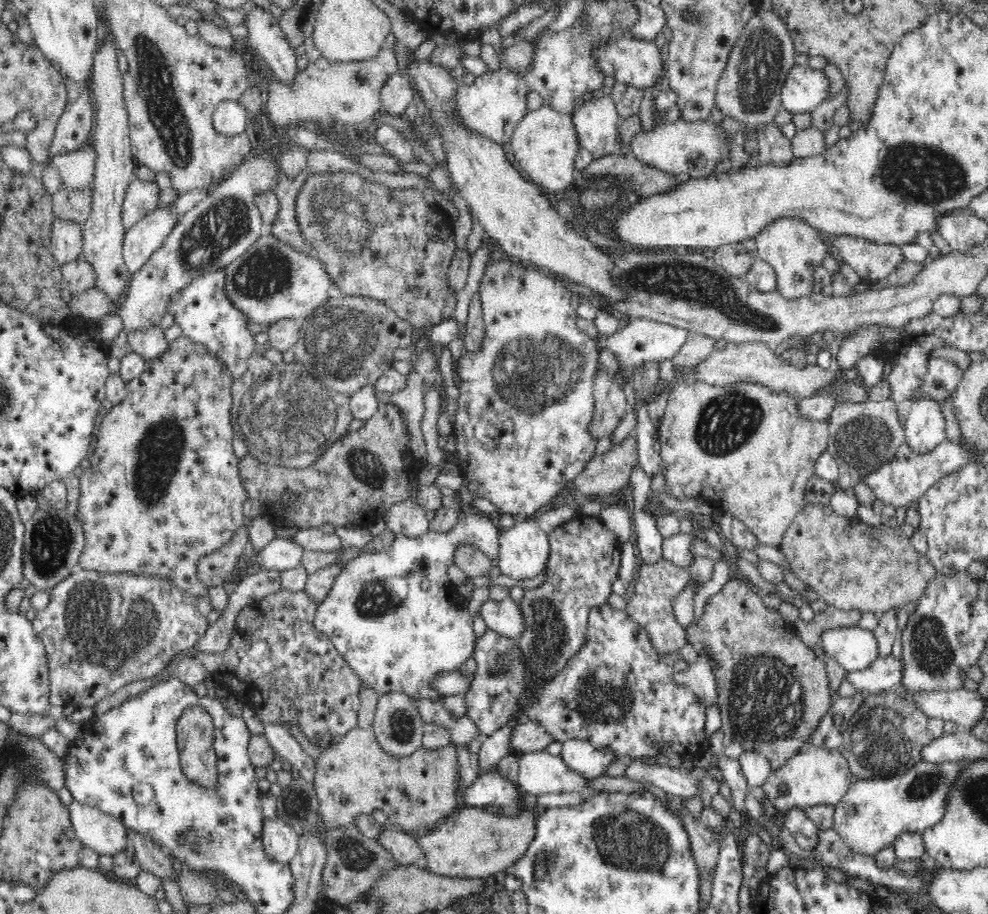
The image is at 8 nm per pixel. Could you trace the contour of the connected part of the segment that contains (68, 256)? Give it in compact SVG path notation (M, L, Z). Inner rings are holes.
M54 220L51 228L51 253L58 265L75 261L83 254L82 231L78 223Z

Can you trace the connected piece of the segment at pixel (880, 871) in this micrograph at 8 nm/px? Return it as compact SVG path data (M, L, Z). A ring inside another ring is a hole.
M834 829L818 830L818 842L811 852L812 857L820 858L828 866L838 868L848 875L870 878L874 883L886 884L904 888L904 876L896 868L888 869L877 866L875 857L872 855L858 854L848 846ZM896 872L896 876L894 876Z

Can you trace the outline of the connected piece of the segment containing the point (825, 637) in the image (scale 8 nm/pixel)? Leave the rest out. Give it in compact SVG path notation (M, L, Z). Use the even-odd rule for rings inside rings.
M860 626L826 628L819 642L824 654L840 663L848 673L868 668L878 657L877 638Z

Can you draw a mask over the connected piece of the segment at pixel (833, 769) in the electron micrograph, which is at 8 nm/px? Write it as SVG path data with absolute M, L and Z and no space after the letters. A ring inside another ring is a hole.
M809 746L789 758L784 766L773 770L762 783L762 787L765 798L780 813L792 808L807 809L814 805L834 807L850 788L852 775L849 762L839 749Z

